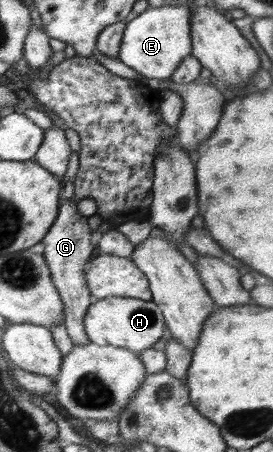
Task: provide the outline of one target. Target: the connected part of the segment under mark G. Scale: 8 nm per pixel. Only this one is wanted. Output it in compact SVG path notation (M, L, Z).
M65 199L59 206L59 213L49 232L41 241L45 252L42 257L50 267L53 285L60 294L64 304L64 323L73 345L89 345L90 341L85 333L83 319L91 306L91 297L85 280L85 268L91 261L93 245L91 243L91 230L87 225L88 217L77 213L77 199Z

